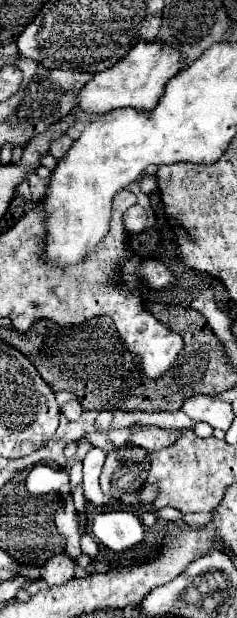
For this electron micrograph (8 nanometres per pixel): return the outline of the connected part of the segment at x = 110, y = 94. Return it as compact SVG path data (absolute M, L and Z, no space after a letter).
M140 40L118 64L114 64L114 68L98 72L82 88L78 108L92 114L106 114L110 110L124 108L124 106L138 108L138 110L152 110L162 98L166 82L172 76L176 76L180 70L182 70L180 52L174 52L174 48L170 48L168 44Z

